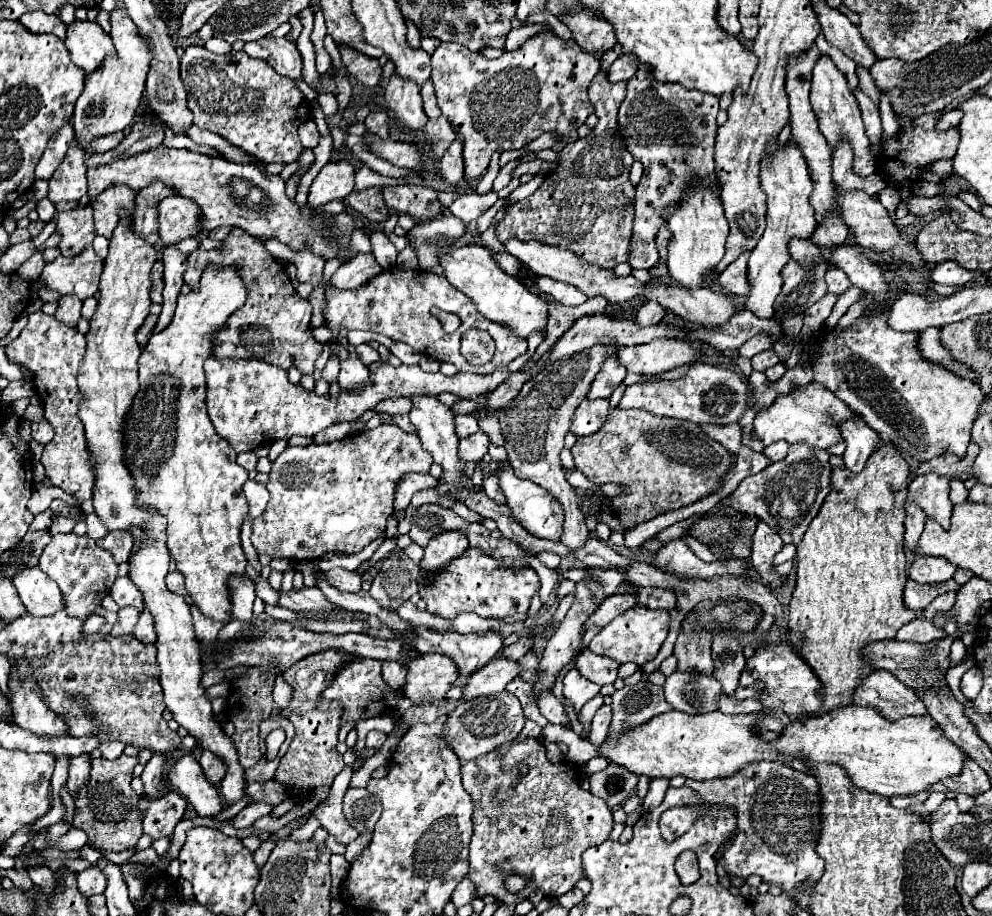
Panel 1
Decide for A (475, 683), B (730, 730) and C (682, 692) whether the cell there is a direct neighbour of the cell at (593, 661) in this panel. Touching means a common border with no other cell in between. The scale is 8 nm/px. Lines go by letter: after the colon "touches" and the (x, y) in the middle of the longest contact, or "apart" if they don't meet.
A: apart
B: apart
C: apart

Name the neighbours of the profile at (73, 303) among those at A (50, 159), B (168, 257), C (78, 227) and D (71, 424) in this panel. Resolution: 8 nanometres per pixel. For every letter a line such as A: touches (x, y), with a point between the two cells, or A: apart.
A: apart
B: apart
C: apart
D: touches (63, 322)

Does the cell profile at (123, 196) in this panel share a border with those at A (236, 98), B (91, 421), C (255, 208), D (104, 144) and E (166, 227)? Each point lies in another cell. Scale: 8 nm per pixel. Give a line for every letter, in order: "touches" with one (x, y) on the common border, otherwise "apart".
A: apart
B: touches (118, 219)
C: touches (115, 184)
D: apart
E: apart

